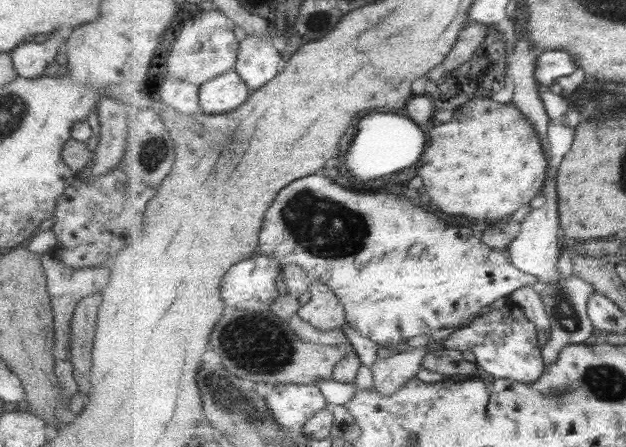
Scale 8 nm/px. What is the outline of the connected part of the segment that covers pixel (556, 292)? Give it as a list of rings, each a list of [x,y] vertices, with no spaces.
[[[574,274],[563,275],[557,283],[545,285],[540,291],[544,299],[547,313],[551,320],[550,340],[543,346],[543,355],[545,359],[545,369],[555,363],[559,354],[565,347],[571,344],[581,344],[585,339],[593,335],[596,327],[588,314],[588,301],[596,289],[587,281],[583,281]]]

